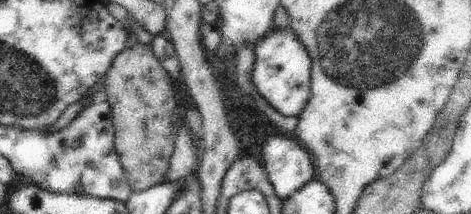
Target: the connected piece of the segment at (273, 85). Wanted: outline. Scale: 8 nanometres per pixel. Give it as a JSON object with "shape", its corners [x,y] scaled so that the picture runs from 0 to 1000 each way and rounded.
{"shape":[[[618,131],[571,136],[539,215],[541,294],[533,383],[541,421],[601,542],[633,542],[660,458],[662,271],[633,159]]]}

